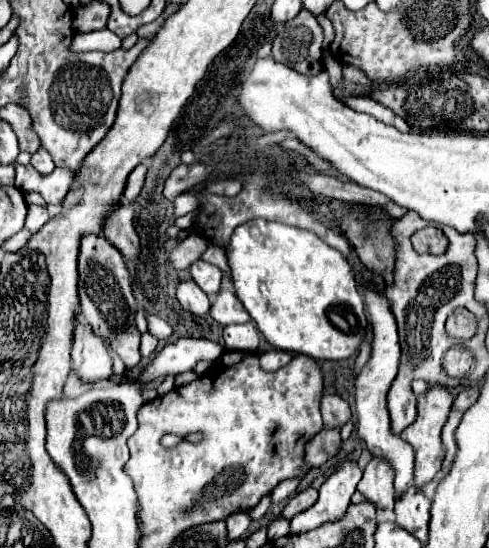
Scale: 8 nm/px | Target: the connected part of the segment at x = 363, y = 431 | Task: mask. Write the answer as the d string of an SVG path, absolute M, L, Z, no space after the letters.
M364 287L364 301L366 301L368 313L370 313L370 323L374 329L374 341L370 343L370 347L372 347L370 359L362 367L362 371L358 373L358 379L356 379L358 435L368 445L368 449L374 457L384 455L386 459L390 459L390 463L396 469L396 495L400 495L402 491L406 491L406 487L414 475L414 451L406 441L402 441L398 435L392 433L390 415L386 409L386 393L388 393L388 389L396 377L398 363L400 363L400 343L398 343L396 317L390 309L390 301L382 293L374 291L372 287Z

